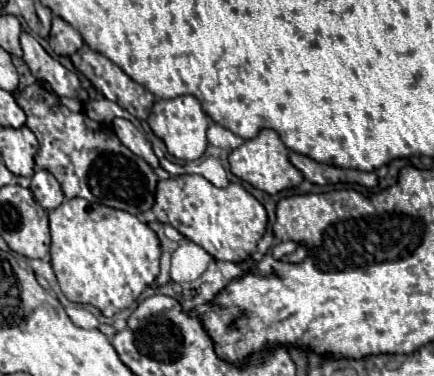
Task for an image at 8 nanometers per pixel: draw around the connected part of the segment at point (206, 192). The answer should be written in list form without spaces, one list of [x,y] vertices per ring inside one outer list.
[[[182,174],[168,180],[158,180],[156,202],[152,206],[158,222],[170,222],[190,242],[202,246],[216,260],[242,262],[256,250],[266,228],[264,206],[244,190],[242,184],[230,182],[226,188],[212,186],[204,176]]]

